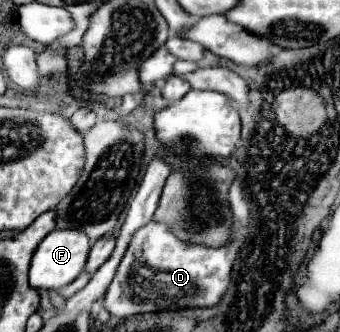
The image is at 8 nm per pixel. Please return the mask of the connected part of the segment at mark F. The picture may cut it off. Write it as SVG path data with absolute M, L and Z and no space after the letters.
M83 230L49 232L33 254L31 270L29 270L29 284L37 290L61 290L83 272L89 252L91 252L91 240L87 238L87 234L83 234Z

